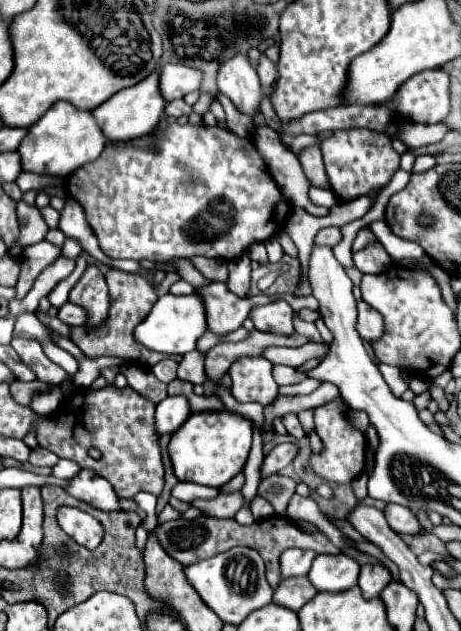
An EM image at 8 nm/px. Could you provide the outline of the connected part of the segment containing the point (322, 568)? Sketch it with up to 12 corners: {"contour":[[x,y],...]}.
{"contour":[[339,552],[319,554],[309,572],[319,592],[357,586],[359,564]]}

